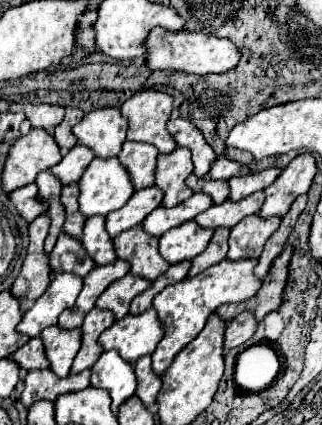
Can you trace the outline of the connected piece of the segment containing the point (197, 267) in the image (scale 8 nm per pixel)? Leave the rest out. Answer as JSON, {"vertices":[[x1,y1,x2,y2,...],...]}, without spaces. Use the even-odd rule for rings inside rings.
{"vertices":[[216,229,208,247,194,257,192,261,192,267,188,271,188,277,196,277,200,275,204,269,208,269,210,265,216,265,220,263,226,253,228,253,228,235,230,235,230,229]]}

